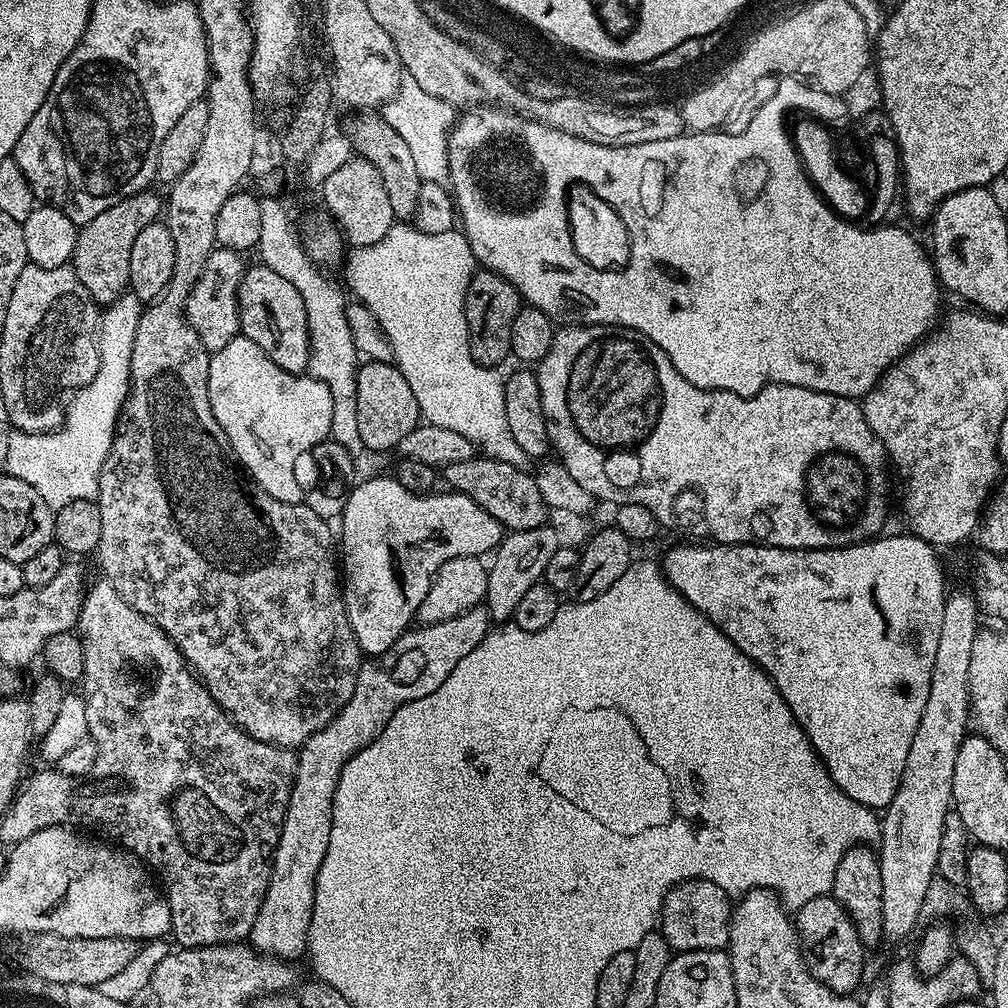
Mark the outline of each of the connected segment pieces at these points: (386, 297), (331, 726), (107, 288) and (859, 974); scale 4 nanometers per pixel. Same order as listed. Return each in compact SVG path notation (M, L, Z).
M396 222L384 238L378 238L378 242L361 248L353 247L347 253L343 268L348 288L356 295L353 297L365 304L374 318L378 318L378 326L382 326L392 347L396 369L403 374L406 382L410 382L410 390L414 390L414 398L418 398L421 417L429 424L455 430L462 434L462 438L470 438L483 451L485 448L489 457L502 458L524 468L525 454L507 428L503 397L505 377L499 376L496 368L483 368L470 350L464 295L473 272L477 271L478 261L463 231L426 234L411 223Z
M487 607L471 608L458 614L458 618L413 627L403 632L388 652L361 663L350 702L299 749L290 802L286 806L276 853L272 855L272 877L252 927L250 943L257 952L289 962L296 962L300 955L307 953L316 879L322 858L326 858L326 846L330 846L332 803L344 764L355 752L361 752L380 737L402 705L434 694L434 690L450 678L450 670L454 670L489 631Z
M152 190L136 192L130 198L110 206L109 210L104 210L79 229L71 263L79 281L90 290L97 304L101 306L113 304L123 292L127 291L131 247L134 246L139 231L155 223L163 210L163 199L161 197L159 199Z
M830 894L810 898L810 902L795 909L794 923L797 932L800 933L800 953L806 970L810 970L810 974L814 974L818 982L830 986L830 990L834 990L840 996L855 993L855 988L864 976L866 949L844 907Z

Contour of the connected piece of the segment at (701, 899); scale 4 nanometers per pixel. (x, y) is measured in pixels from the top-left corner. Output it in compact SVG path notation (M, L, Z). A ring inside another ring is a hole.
M686 880L670 889L664 896L658 930L677 953L720 950L728 942L728 921L732 918L733 907L728 893L714 886L714 882Z

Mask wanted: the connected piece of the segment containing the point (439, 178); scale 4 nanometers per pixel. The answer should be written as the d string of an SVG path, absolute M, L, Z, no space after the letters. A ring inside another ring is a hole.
M403 87L396 97L383 105L383 118L405 139L421 181L447 185L449 183L449 132L456 120L456 110L452 105L442 102L441 99L407 87Z

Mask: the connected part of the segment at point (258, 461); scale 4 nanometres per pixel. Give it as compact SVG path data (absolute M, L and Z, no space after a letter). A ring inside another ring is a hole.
M238 335L222 350L211 353L210 378L208 379L208 393L210 406L214 410L214 418L218 418L218 426L226 434L230 446L234 450L241 468L252 477L252 481L270 498L278 498L278 502L302 504L306 500L305 485L300 485L296 477L296 463L300 455L311 453L315 444L329 439L332 427L330 414L334 414L334 402L330 398L330 390L326 390L324 383L311 374L297 374L282 370L270 359L254 342Z

